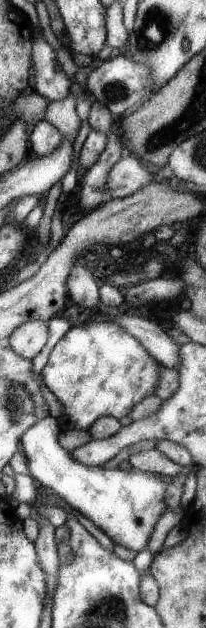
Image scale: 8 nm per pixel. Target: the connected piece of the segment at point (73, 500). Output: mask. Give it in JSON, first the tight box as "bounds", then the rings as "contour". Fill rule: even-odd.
{"bounds":[20,415,168,553],"contour":[[[48,415],[23,433],[20,440],[25,453],[26,473],[44,488],[52,489],[70,508],[91,519],[114,541],[114,545],[123,545],[136,553],[146,549],[159,519],[164,515],[168,483],[160,474],[134,467],[124,470],[119,466],[108,469],[103,465],[82,465],[60,447],[57,439],[60,426],[57,418]]]}

